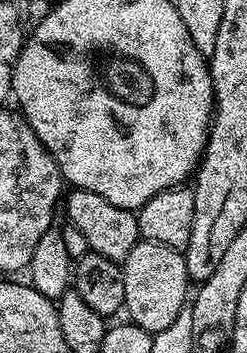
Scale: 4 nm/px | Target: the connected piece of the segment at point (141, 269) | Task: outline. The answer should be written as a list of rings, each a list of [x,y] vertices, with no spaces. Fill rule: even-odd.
[[[140,240],[121,265],[125,280],[123,305],[125,314],[128,314],[126,317],[132,323],[147,330],[148,334],[152,336],[169,328],[169,324],[173,324],[173,320],[177,320],[181,308],[188,305],[189,302],[186,257],[180,251],[169,248],[165,244]]]

